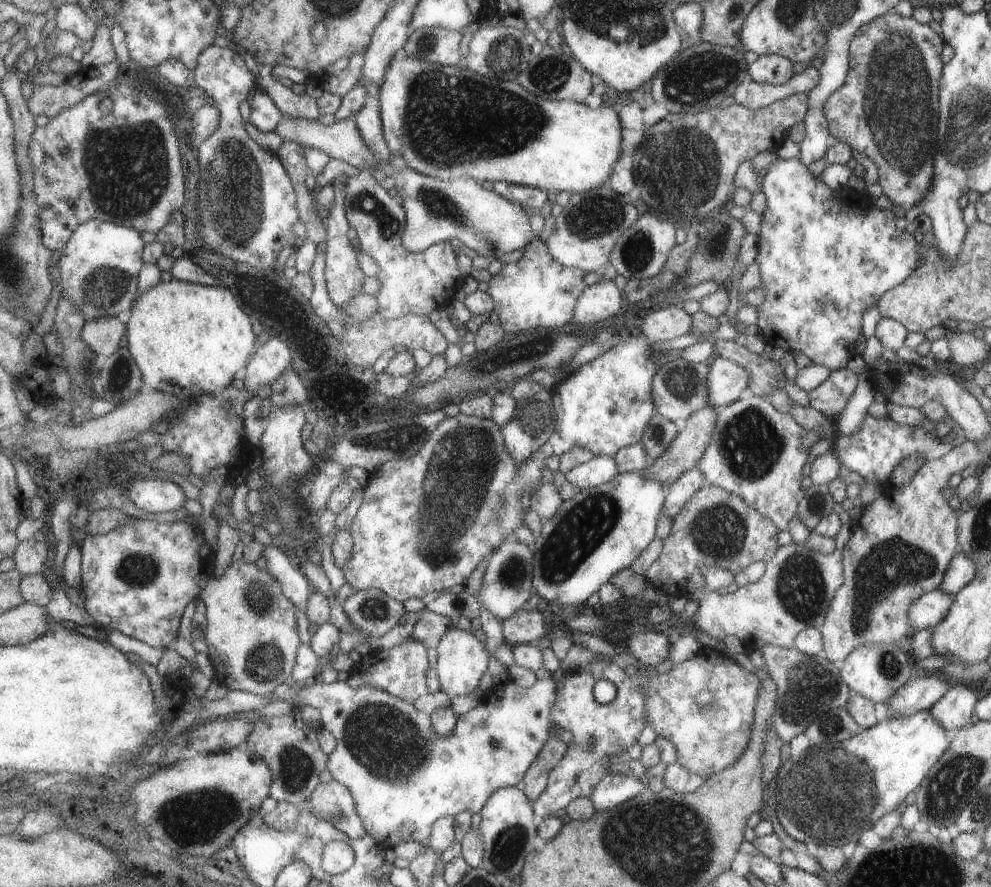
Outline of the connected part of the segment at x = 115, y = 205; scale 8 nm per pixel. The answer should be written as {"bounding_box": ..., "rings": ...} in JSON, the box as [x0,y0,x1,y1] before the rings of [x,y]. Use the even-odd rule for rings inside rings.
{"bounding_box":[29,83,185,252],"rings":[[[113,83],[108,88],[101,89],[99,92],[88,96],[75,104],[71,108],[66,108],[63,112],[59,113],[59,116],[52,118],[44,127],[37,127],[35,134],[33,134],[33,140],[31,140],[31,146],[29,146],[29,158],[33,162],[35,167],[35,198],[37,198],[37,204],[41,206],[41,218],[43,220],[43,244],[47,248],[51,248],[53,252],[62,252],[66,248],[67,242],[74,236],[75,230],[82,224],[89,222],[93,219],[101,219],[105,222],[119,223],[120,225],[134,228],[141,232],[154,232],[158,233],[163,230],[164,226],[174,216],[175,210],[179,210],[183,204],[185,204],[185,170],[183,170],[183,156],[181,156],[181,138],[177,128],[175,128],[175,122],[171,120],[171,112],[167,110],[167,106],[157,98],[157,96],[151,96],[149,92],[141,92],[139,88],[133,88],[127,84]],[[109,98],[112,102],[111,111],[108,114],[103,114],[99,110],[99,104]]]}

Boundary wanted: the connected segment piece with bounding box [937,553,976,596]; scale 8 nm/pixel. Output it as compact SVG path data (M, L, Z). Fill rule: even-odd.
M955 553L943 572L937 590L947 596L953 596L975 576L975 573L973 562L965 554Z

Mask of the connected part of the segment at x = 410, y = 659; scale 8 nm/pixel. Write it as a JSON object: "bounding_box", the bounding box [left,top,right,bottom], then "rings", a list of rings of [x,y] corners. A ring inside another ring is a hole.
{"bounding_box":[347,639,431,703],"rings":[[[411,639],[392,649],[376,648],[369,655],[362,656],[357,666],[353,667],[347,681],[352,687],[373,686],[390,692],[391,696],[413,703],[423,694],[429,694],[429,666],[431,664],[427,658],[427,648],[422,642]]]}

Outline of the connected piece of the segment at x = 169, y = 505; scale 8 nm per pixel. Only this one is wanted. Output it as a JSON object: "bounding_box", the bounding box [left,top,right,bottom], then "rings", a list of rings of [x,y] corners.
{"bounding_box":[128,478,189,515],"rings":[[[139,478],[128,489],[133,505],[147,515],[159,512],[173,512],[189,500],[185,490],[170,481]]]}

